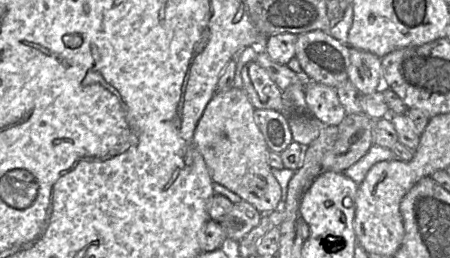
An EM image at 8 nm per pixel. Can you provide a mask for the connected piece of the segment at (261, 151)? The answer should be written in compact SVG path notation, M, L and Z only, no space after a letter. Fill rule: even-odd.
M241 88L215 92L198 121L193 142L203 156L213 182L237 194L261 214L269 214L276 210L282 192L269 165L270 150L255 122L254 110Z

